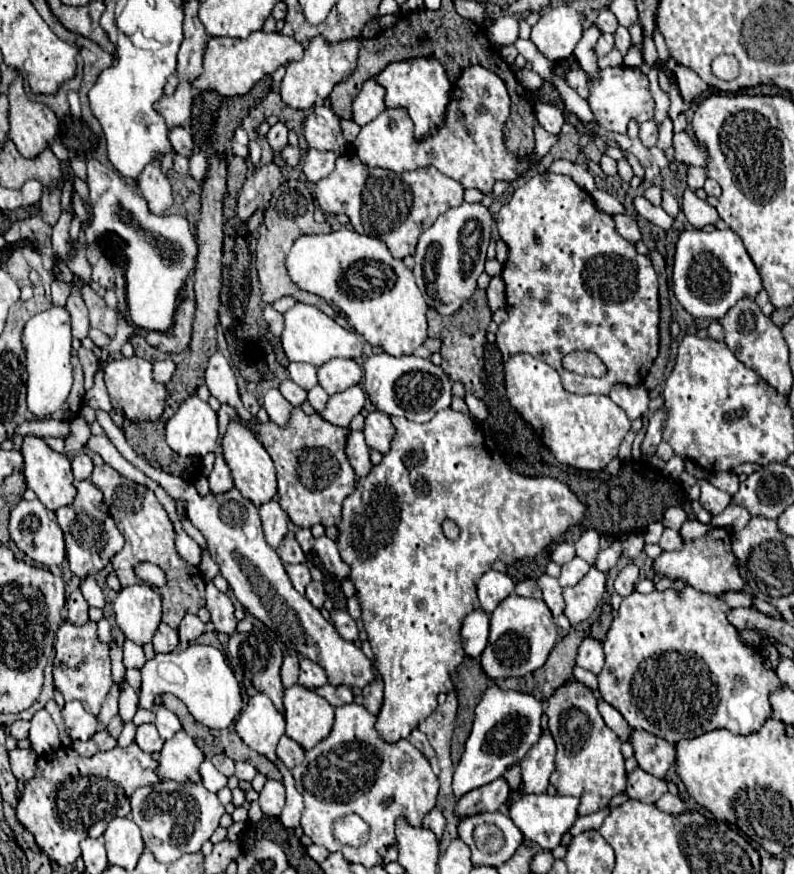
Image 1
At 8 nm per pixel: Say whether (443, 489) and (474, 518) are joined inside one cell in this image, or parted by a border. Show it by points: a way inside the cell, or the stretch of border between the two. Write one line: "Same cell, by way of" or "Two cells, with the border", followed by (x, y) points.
Same cell, by way of (453, 510)

